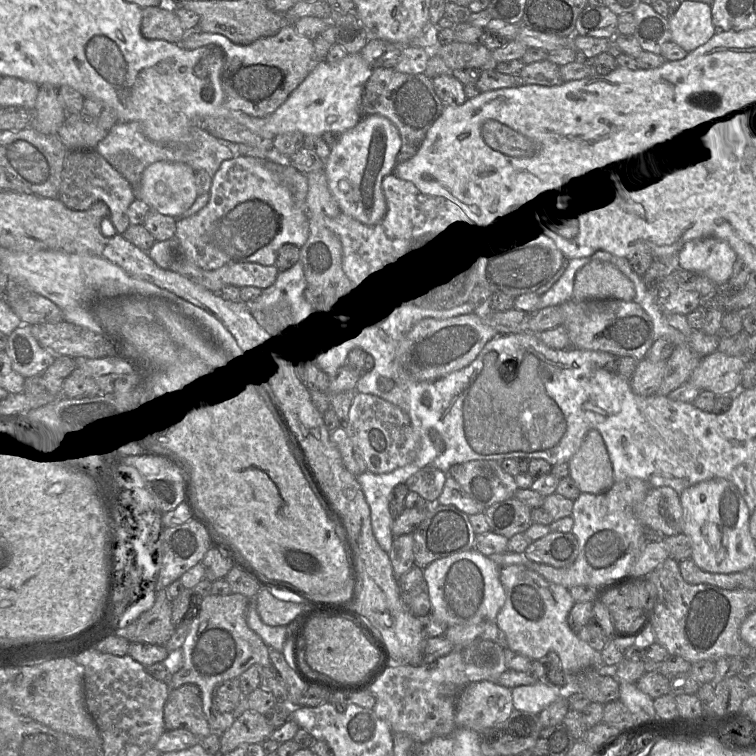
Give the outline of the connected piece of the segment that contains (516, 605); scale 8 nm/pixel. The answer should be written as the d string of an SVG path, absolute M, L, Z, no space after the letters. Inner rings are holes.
M523 565L502 567L500 581L506 599L495 622L504 633L508 649L532 661L539 660L549 651L554 651L560 658L563 671L571 674L598 668L603 664L601 652L581 640L568 624L568 615L575 605L569 589L547 581Z

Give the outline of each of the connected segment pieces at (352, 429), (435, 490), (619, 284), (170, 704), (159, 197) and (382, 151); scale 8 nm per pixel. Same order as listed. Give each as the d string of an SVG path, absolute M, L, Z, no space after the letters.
M354 392L346 423L342 423L354 449L362 453L366 470L383 474L411 463L420 448L420 436L414 430L409 415L400 407L373 394Z
M427 465L411 475L405 485L409 491L419 494L426 502L436 504L445 480L445 472L433 465Z
M593 260L576 273L573 300L614 298L631 301L634 296L632 281L609 262Z
M186 684L170 690L164 706L164 723L166 730L188 730L201 739L212 733L197 686Z
M156 161L143 171L136 199L144 201L150 209L178 219L198 196L195 172L183 162Z
M381 115L361 118L356 126L339 135L325 161L324 172L330 192L341 213L368 226L374 226L383 220L387 212L387 203L382 181L393 173L401 145L397 127Z

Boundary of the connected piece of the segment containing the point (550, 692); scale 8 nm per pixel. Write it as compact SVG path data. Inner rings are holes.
M545 682L517 686L511 691L514 709L534 715L538 715L547 706L559 699L556 688Z

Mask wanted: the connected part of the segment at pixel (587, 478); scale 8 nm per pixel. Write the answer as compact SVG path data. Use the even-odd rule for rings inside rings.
M596 429L587 432L568 466L569 475L581 493L601 494L614 484L613 467L606 445Z

